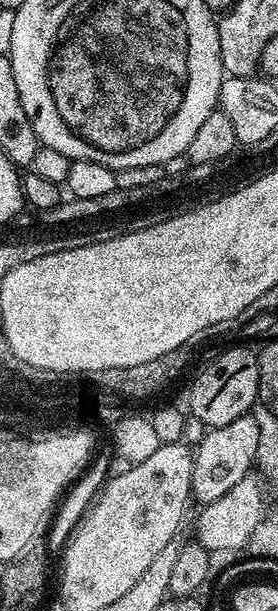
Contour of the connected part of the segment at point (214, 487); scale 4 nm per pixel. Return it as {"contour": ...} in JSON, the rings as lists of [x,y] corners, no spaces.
{"contour":[[[252,414],[241,416],[233,422],[228,422],[228,426],[211,428],[206,436],[193,449],[194,465],[192,466],[192,478],[190,479],[190,494],[195,501],[199,500],[199,505],[205,506],[216,502],[216,498],[224,498],[240,478],[244,478],[255,467],[254,459],[258,456],[258,447],[262,444],[262,428]]]}

